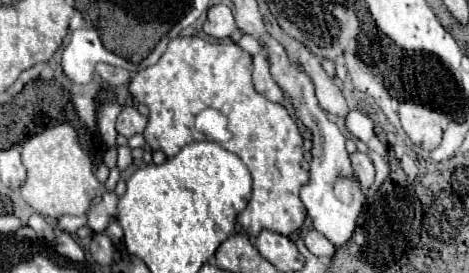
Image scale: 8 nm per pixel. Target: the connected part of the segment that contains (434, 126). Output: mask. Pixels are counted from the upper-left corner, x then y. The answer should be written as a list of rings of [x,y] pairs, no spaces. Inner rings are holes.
[[[399,101],[398,111],[401,125],[415,145],[427,151],[439,147],[441,135],[443,135],[441,113],[417,103],[402,103],[401,101]]]

